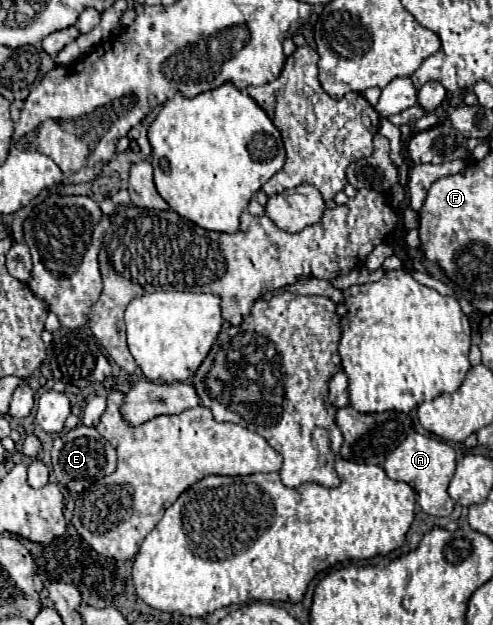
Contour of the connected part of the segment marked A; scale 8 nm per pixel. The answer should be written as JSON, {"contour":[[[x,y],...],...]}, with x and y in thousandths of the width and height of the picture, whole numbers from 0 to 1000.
{"contour":[[[834,693],[781,738],[781,757],[797,770],[817,770],[834,776],[846,789],[846,805],[866,824],[911,827],[919,821],[919,798],[907,789],[907,779],[923,757],[923,722],[907,707],[886,699],[866,699],[854,693]]]}

